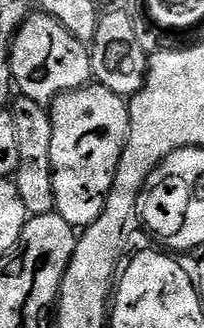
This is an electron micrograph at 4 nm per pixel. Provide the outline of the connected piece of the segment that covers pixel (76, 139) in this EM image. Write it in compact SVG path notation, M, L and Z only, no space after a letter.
M88 84L59 95L50 103L49 113L53 124L55 213L69 220L71 226L82 228L101 216L113 188L117 166L129 140L129 102L117 92L109 92L109 88Z

